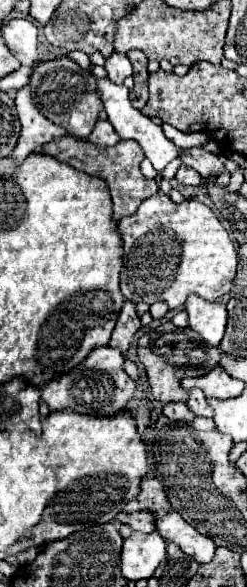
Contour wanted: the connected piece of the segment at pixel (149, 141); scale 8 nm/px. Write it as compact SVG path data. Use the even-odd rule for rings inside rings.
M98 80L98 92L100 92L100 98L102 98L102 102L104 102L104 110L106 110L106 114L108 114L110 124L114 126L114 130L120 134L120 138L132 138L132 140L136 140L136 142L140 144L144 156L152 162L152 166L154 166L158 172L162 172L164 166L166 166L170 160L174 160L174 158L180 156L178 148L174 146L172 140L168 140L168 138L164 136L162 128L156 126L148 116L144 116L140 110L136 110L136 108L130 104L130 100L128 100L128 88L126 88L124 84L114 84L114 82L110 82L110 80Z

